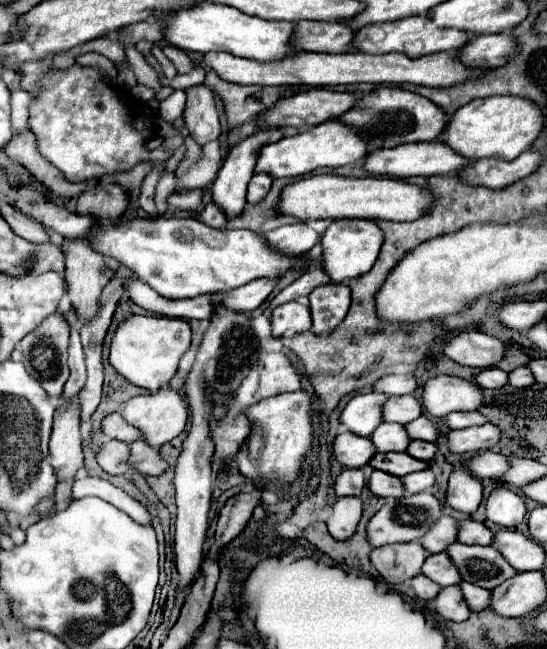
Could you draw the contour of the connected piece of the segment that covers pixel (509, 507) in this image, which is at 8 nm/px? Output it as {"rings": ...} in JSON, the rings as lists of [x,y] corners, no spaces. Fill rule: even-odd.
{"rings":[[[495,488],[487,498],[487,518],[503,528],[515,528],[525,518],[525,498],[509,488]]]}

